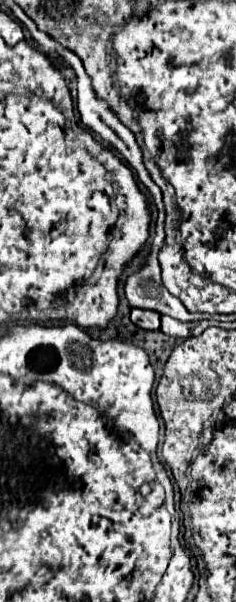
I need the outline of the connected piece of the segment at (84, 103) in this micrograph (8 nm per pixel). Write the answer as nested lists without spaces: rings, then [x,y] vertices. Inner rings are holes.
[[[61,50],[61,58],[75,70],[75,74],[77,74],[77,84],[79,84],[79,102],[77,102],[77,108],[79,108],[79,114],[81,114],[81,122],[89,128],[89,130],[93,130],[95,134],[99,134],[107,144],[111,144],[115,150],[119,150],[119,154],[131,164],[131,168],[137,168],[135,172],[139,174],[141,172],[141,176],[139,176],[139,180],[145,184],[145,186],[149,186],[149,190],[151,190],[151,194],[153,194],[153,200],[157,202],[157,210],[159,210],[159,216],[161,216],[161,212],[163,212],[163,202],[161,202],[161,190],[157,188],[157,184],[149,178],[149,176],[143,176],[143,170],[139,170],[139,168],[145,168],[141,162],[141,150],[139,150],[139,146],[137,146],[137,142],[135,142],[135,136],[133,136],[133,132],[129,130],[129,128],[125,128],[121,122],[119,122],[119,118],[105,106],[105,102],[101,102],[101,100],[97,100],[95,98],[95,94],[93,94],[93,88],[91,88],[91,82],[89,82],[89,76],[87,76],[87,72],[85,72],[85,68],[83,68],[83,64],[81,64],[81,60],[71,52],[71,50]]]

